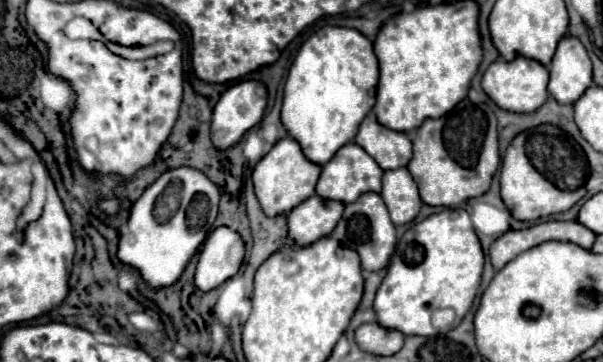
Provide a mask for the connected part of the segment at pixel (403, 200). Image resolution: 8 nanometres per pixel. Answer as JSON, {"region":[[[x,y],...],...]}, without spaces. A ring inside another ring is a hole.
{"region":[[[408,168],[386,170],[382,178],[380,196],[396,226],[412,222],[422,206],[422,200],[418,196],[418,186],[414,178],[408,174]]]}

